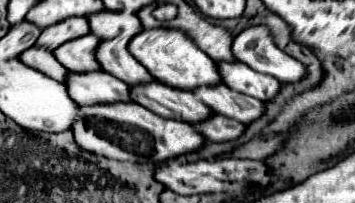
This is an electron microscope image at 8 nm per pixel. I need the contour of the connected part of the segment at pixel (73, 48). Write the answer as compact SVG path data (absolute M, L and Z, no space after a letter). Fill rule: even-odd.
M88 33L56 47L54 57L68 71L94 71L98 69L98 61L94 61L94 45L98 45L98 37L94 37L94 33Z

